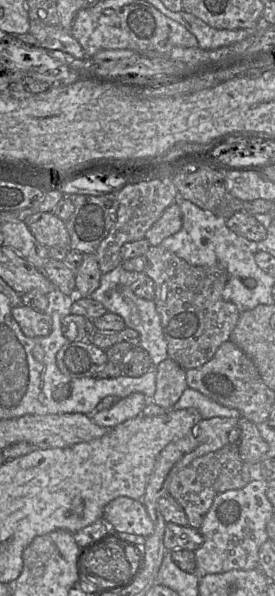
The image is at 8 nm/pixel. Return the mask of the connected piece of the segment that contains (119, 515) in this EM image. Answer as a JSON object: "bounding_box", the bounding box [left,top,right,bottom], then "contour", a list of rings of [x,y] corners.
{"bounding_box":[103,497,154,537],"contour":[[[118,497],[104,508],[103,519],[119,533],[149,537],[154,531],[153,522],[142,501]]]}

